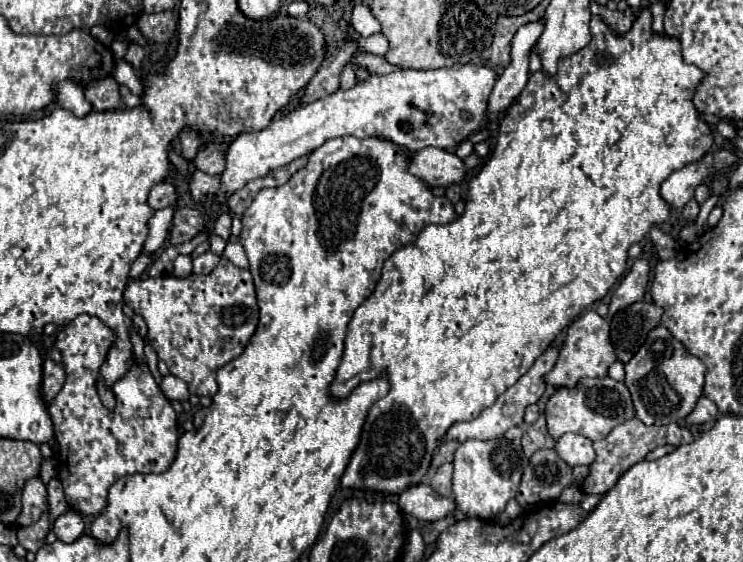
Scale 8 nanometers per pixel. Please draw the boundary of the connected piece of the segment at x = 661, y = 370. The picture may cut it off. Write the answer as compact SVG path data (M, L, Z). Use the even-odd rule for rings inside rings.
M664 326L654 328L640 352L626 364L626 386L632 394L636 418L648 426L666 426L686 418L702 396L706 366L692 356Z

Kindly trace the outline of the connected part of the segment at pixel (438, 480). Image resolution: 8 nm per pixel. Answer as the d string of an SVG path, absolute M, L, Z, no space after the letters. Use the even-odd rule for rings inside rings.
M446 462L442 464L436 474L432 476L430 480L430 486L440 492L440 496L446 496L446 498L452 498L452 472L454 472L454 464L452 462Z

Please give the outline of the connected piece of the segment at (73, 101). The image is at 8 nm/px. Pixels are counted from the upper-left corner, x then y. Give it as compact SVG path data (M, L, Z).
M60 82L56 88L56 94L58 94L58 104L66 110L72 110L78 118L84 118L86 114L94 112L92 104L84 98L84 90L78 84Z

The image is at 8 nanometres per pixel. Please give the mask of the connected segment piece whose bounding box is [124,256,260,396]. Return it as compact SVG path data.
M224 256L206 276L146 276L130 280L124 290L124 302L144 318L150 346L156 346L158 358L198 396L214 396L218 392L216 372L244 352L260 318L250 270L236 268Z

